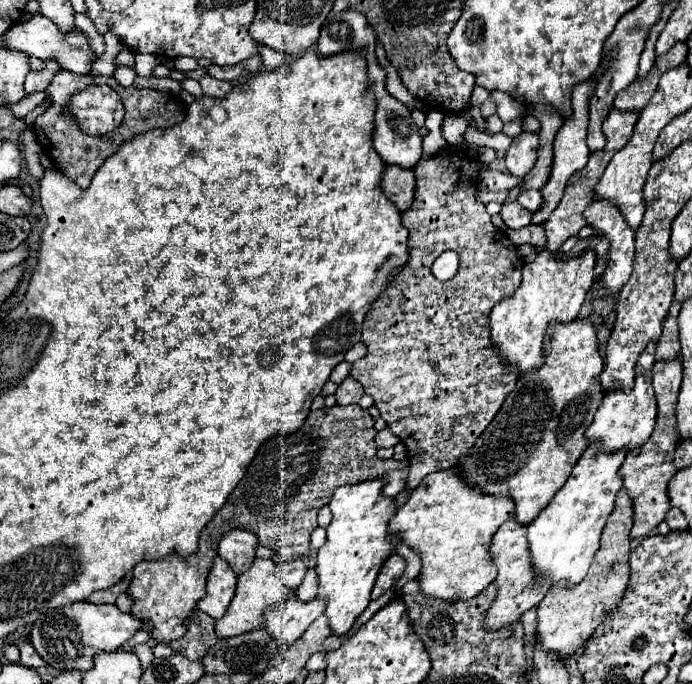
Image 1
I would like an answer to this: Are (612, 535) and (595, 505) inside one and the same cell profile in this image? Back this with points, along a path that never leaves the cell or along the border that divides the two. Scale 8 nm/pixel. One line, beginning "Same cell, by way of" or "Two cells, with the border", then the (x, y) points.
Two cells, with the border (582, 581), (588, 574), (595, 554), (598, 552), (603, 528), (607, 523), (610, 513), (614, 510), (616, 495), (622, 488)

